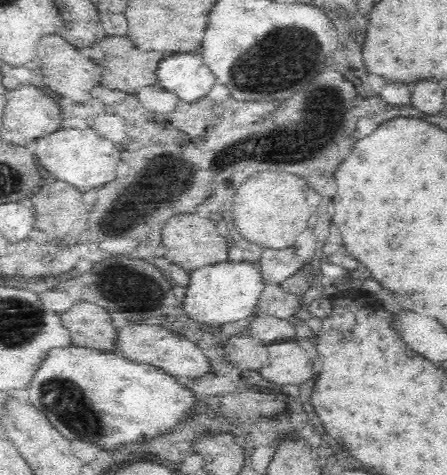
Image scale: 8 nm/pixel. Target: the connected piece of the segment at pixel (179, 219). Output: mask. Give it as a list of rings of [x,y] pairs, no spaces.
[[[196,213],[175,214],[168,219],[161,232],[161,242],[168,248],[166,258],[169,264],[180,265],[186,272],[192,272],[206,265],[228,261],[228,239],[218,233],[216,219],[216,216]]]

